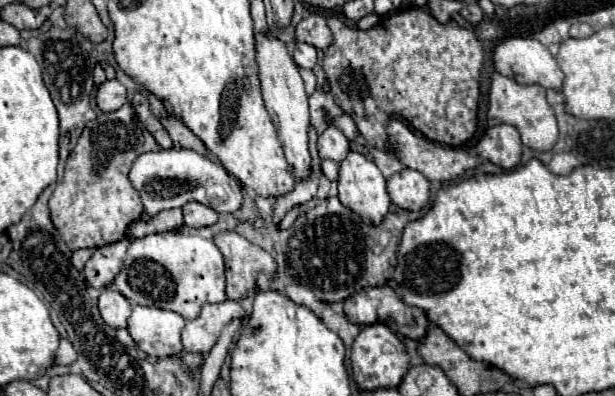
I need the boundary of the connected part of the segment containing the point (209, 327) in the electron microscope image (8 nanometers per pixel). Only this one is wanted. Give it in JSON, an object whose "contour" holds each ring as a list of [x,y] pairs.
{"contour":[[[225,300],[221,304],[205,304],[199,318],[185,322],[181,332],[185,352],[207,354],[219,338],[221,328],[233,318],[247,318],[247,310],[241,302]]]}

